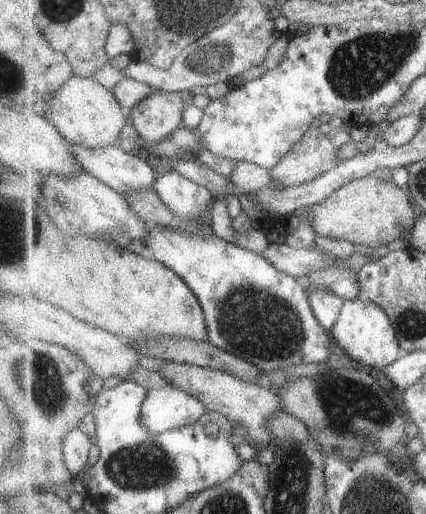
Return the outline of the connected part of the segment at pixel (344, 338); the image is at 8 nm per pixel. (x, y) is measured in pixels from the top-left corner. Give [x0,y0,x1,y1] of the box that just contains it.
[333,298,407,369]

